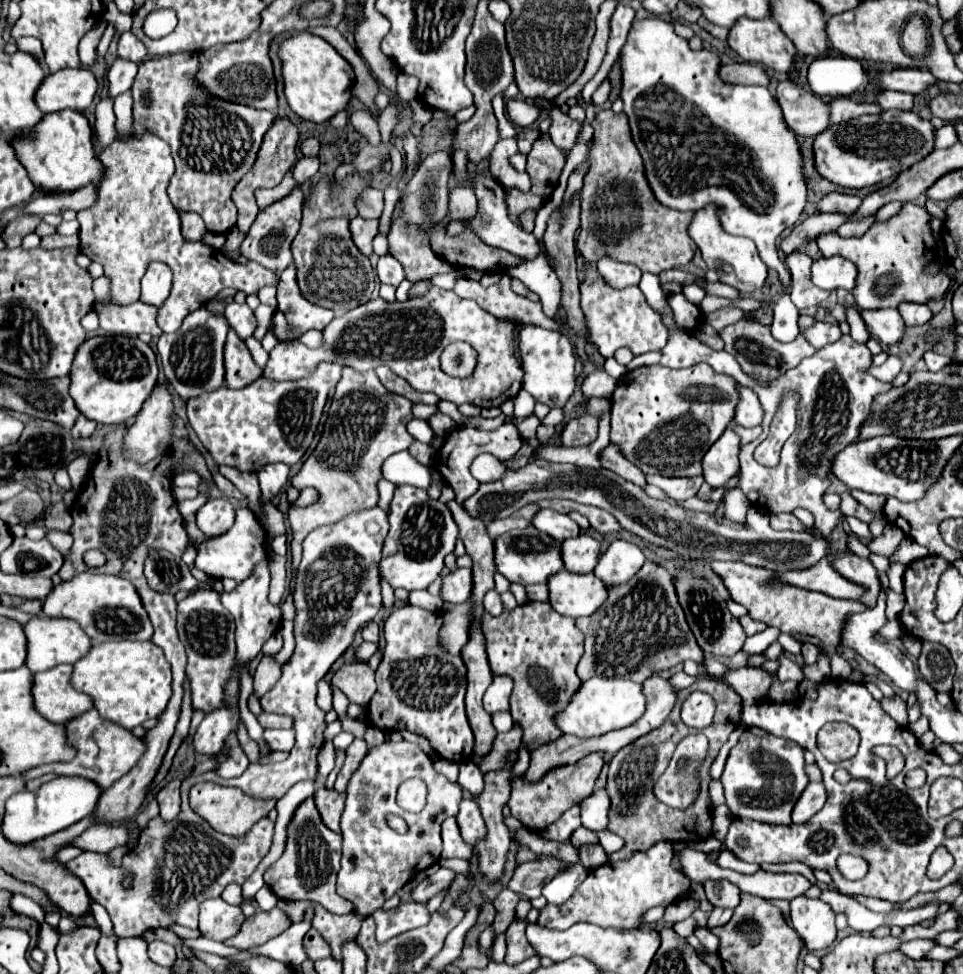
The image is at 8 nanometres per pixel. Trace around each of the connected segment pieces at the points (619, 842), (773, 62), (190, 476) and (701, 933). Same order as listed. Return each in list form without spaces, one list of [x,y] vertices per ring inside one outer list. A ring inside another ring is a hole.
[[[603,830],[598,831],[598,839],[600,840],[601,846],[604,848],[607,855],[610,855],[620,850],[624,845],[624,840],[610,831]]]
[[[740,18],[730,28],[728,46],[744,60],[764,64],[778,72],[794,68],[796,48],[772,18]]]
[[[184,470],[180,474],[174,476],[174,486],[194,486],[198,488],[200,486],[200,474],[194,472],[194,470]]]
[[[696,926],[694,928],[694,936],[700,940],[700,944],[710,950],[710,952],[716,952],[718,950],[718,938],[708,930],[708,928],[702,928],[702,926]]]

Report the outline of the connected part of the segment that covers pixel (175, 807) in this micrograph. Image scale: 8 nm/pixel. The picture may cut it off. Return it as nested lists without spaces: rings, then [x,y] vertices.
[[[174,778],[166,786],[160,788],[158,792],[158,802],[160,802],[160,816],[164,820],[176,818],[180,812],[180,780]]]

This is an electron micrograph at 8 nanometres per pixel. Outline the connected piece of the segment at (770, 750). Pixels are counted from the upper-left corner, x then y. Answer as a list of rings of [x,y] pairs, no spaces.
[[[746,728],[738,744],[730,750],[722,772],[726,806],[734,816],[744,816],[770,824],[792,824],[792,810],[808,786],[804,770],[804,750],[792,740],[776,738],[760,728]]]

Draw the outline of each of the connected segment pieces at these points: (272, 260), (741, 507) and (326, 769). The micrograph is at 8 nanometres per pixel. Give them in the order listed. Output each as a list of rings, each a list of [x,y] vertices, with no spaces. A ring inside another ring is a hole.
[[[294,188],[286,198],[272,202],[270,206],[266,206],[264,210],[258,212],[254,224],[250,226],[246,240],[240,246],[240,252],[254,262],[260,262],[262,266],[266,266],[272,272],[282,272],[286,266],[292,264],[292,254],[290,254],[290,244],[294,240],[294,236],[298,234],[300,228],[300,220],[302,220],[302,202],[304,202],[304,194],[300,188]]]
[[[734,488],[734,490],[728,492],[728,496],[726,496],[724,502],[726,502],[726,512],[724,514],[730,520],[734,520],[734,522],[744,522],[746,512],[750,508],[750,500],[744,496],[744,492],[738,490],[738,488]]]
[[[326,742],[318,752],[318,776],[324,780],[334,768],[334,744]]]

